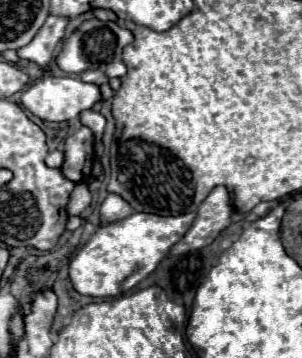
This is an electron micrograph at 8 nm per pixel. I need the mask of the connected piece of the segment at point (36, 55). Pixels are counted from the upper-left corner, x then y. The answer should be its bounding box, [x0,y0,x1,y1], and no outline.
[16,16,68,68]

